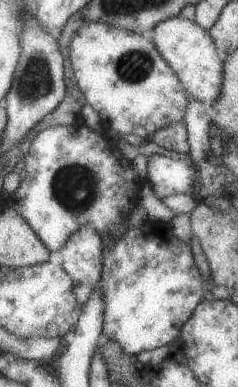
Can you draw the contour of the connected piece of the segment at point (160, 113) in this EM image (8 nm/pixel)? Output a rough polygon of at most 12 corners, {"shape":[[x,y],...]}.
{"shape":[[84,24],[72,58],[105,131],[149,142],[190,97],[148,34]]}

